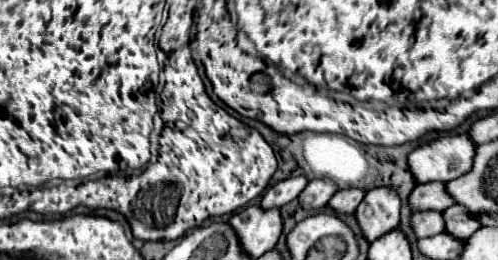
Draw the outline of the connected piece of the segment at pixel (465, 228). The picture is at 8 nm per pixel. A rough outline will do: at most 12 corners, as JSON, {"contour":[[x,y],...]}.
{"contour":[[463,207],[443,211],[445,233],[467,239],[479,229],[475,219],[467,219]]}

